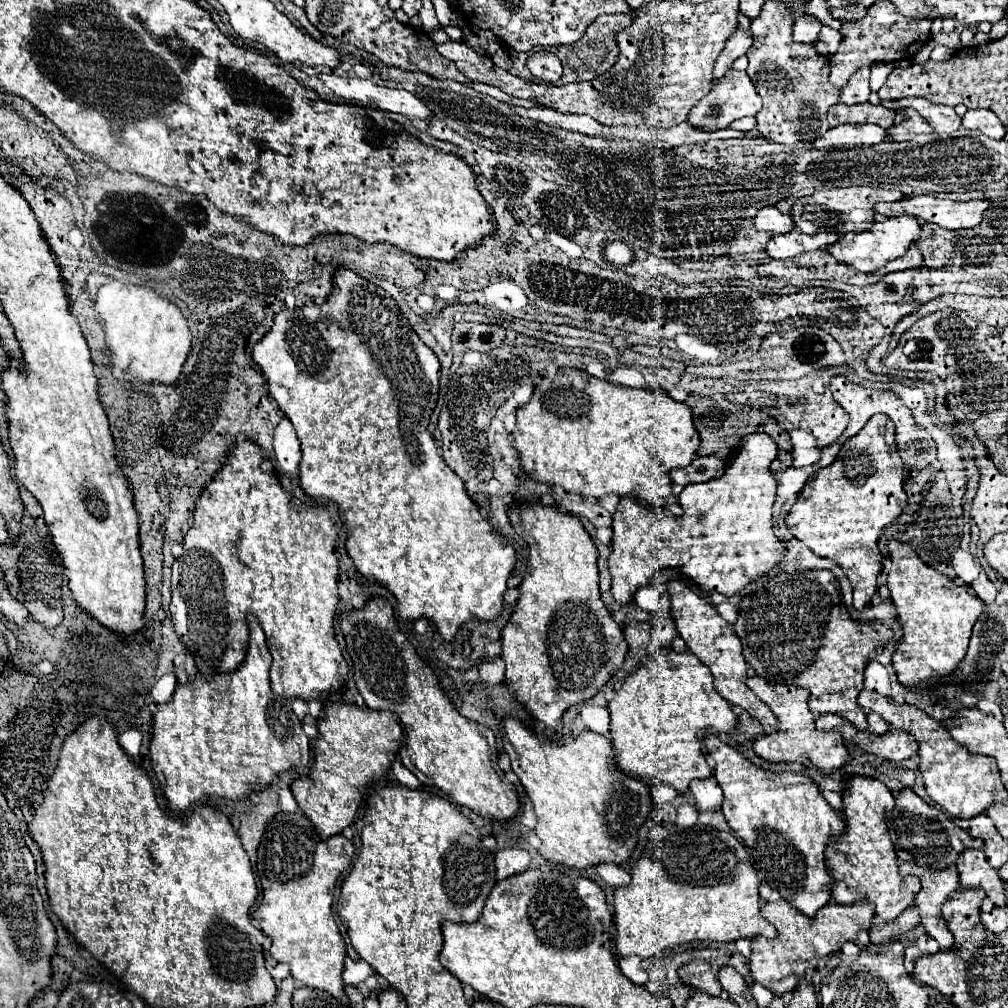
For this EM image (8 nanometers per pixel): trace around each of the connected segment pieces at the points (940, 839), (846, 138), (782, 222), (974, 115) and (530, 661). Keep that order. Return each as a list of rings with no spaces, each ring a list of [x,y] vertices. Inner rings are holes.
[[[907,787],[901,789],[895,797],[895,807],[887,819],[887,829],[895,845],[895,853],[901,861],[911,861],[929,869],[953,867],[957,857],[965,849],[983,849],[981,839],[973,839],[965,829],[955,825],[955,821],[949,819],[943,809],[925,803],[917,793]]]
[[[839,125],[829,129],[825,135],[813,142],[817,149],[834,146],[875,145],[885,141],[885,129],[877,125]]]
[[[765,207],[755,217],[755,229],[769,231],[771,235],[785,235],[795,229],[793,217],[787,213],[781,213],[777,207]]]
[[[969,109],[963,115],[963,127],[977,129],[983,135],[989,135],[989,137],[995,137],[995,139],[1001,139],[1007,133],[1001,119],[995,113],[987,111],[987,109]]]
[[[541,501],[511,505],[507,513],[515,531],[529,545],[529,561],[525,577],[519,585],[517,605],[505,629],[501,631],[501,657],[507,665],[505,681],[535,719],[545,723],[551,731],[561,731],[563,711],[575,703],[591,699],[615,675],[615,671],[625,661],[627,643],[621,627],[613,621],[611,613],[601,601],[597,547],[583,523],[575,515],[561,513],[555,505],[545,507]]]

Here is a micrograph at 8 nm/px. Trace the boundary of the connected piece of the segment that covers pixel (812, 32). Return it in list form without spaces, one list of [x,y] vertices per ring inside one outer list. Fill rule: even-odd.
[[[801,15],[795,19],[795,27],[793,27],[793,37],[795,41],[801,41],[801,43],[813,43],[817,39],[821,31],[821,23],[817,17],[811,17],[811,15]]]

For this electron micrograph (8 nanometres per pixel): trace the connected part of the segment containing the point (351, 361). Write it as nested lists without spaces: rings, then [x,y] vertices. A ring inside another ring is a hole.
[[[339,267],[333,275],[333,289],[325,303],[321,305],[303,305],[299,309],[285,307],[281,313],[275,313],[271,329],[255,343],[253,361],[261,367],[263,377],[269,385],[271,397],[277,401],[281,411],[289,417],[293,423],[297,437],[301,441],[301,463],[299,463],[299,481],[301,487],[309,497],[315,499],[327,499],[333,501],[345,515],[345,527],[347,527],[347,543],[345,551],[353,559],[355,567],[361,575],[365,575],[369,581],[377,581],[385,585],[399,603],[399,617],[405,621],[415,621],[419,617],[427,617],[435,623],[437,631],[445,641],[451,641],[457,633],[459,625],[467,623],[477,615],[477,619],[483,621],[495,621],[497,615],[503,609],[503,593],[507,589],[507,577],[511,575],[515,567],[515,549],[513,545],[493,529],[493,525],[481,517],[477,505],[471,501],[471,497],[465,491],[463,481],[451,471],[451,467],[445,463],[445,459],[437,453],[435,441],[431,433],[427,431],[429,415],[435,409],[437,403],[437,391],[439,391],[439,359],[435,353],[417,337],[417,333],[411,329],[407,317],[399,313],[397,301],[379,285],[359,277],[351,269]]]

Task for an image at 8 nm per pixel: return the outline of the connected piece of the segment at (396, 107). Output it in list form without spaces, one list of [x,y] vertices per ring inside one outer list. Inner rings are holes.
[[[319,75],[319,79],[335,95],[339,95],[347,101],[357,101],[357,103],[373,107],[373,109],[399,113],[409,119],[429,121],[433,117],[429,107],[417,95],[413,95],[405,89],[389,89],[389,87],[379,87],[373,81],[335,77],[335,75]]]

